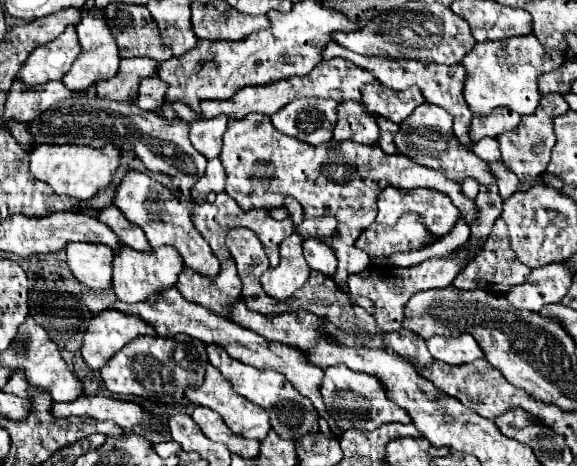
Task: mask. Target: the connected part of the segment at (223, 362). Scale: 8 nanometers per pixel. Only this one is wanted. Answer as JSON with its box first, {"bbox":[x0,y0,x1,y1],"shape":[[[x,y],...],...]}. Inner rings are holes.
{"bbox":[206,345,318,439],"shape":[[[206,345],[208,349],[208,361],[224,375],[230,379],[234,391],[246,399],[250,399],[252,403],[258,403],[262,409],[266,409],[270,413],[270,423],[272,429],[286,437],[286,439],[300,439],[302,435],[306,435],[308,431],[316,431],[318,429],[318,411],[312,405],[310,399],[306,399],[304,395],[300,395],[292,383],[288,383],[288,379],[284,379],[278,371],[270,371],[270,369],[254,369],[250,365],[242,365],[236,359],[230,359],[230,355],[226,355],[226,351],[222,351],[222,347],[218,345]]]}

